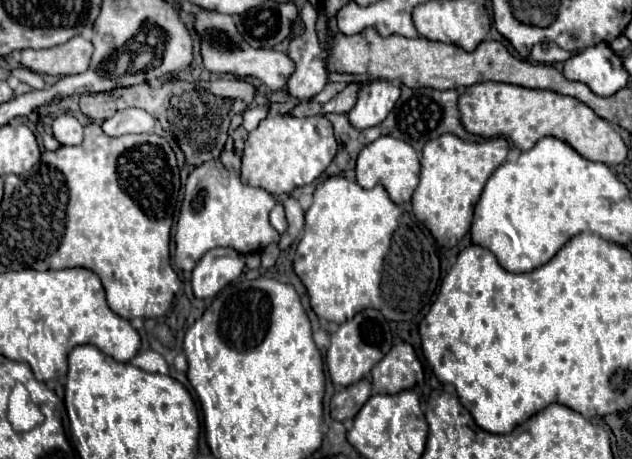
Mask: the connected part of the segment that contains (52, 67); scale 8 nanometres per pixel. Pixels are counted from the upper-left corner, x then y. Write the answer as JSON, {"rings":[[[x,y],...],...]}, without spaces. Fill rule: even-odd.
{"rings":[[[77,35],[67,43],[51,49],[23,49],[21,65],[35,73],[65,77],[73,73],[83,73],[89,67],[91,53],[93,43]]]}

